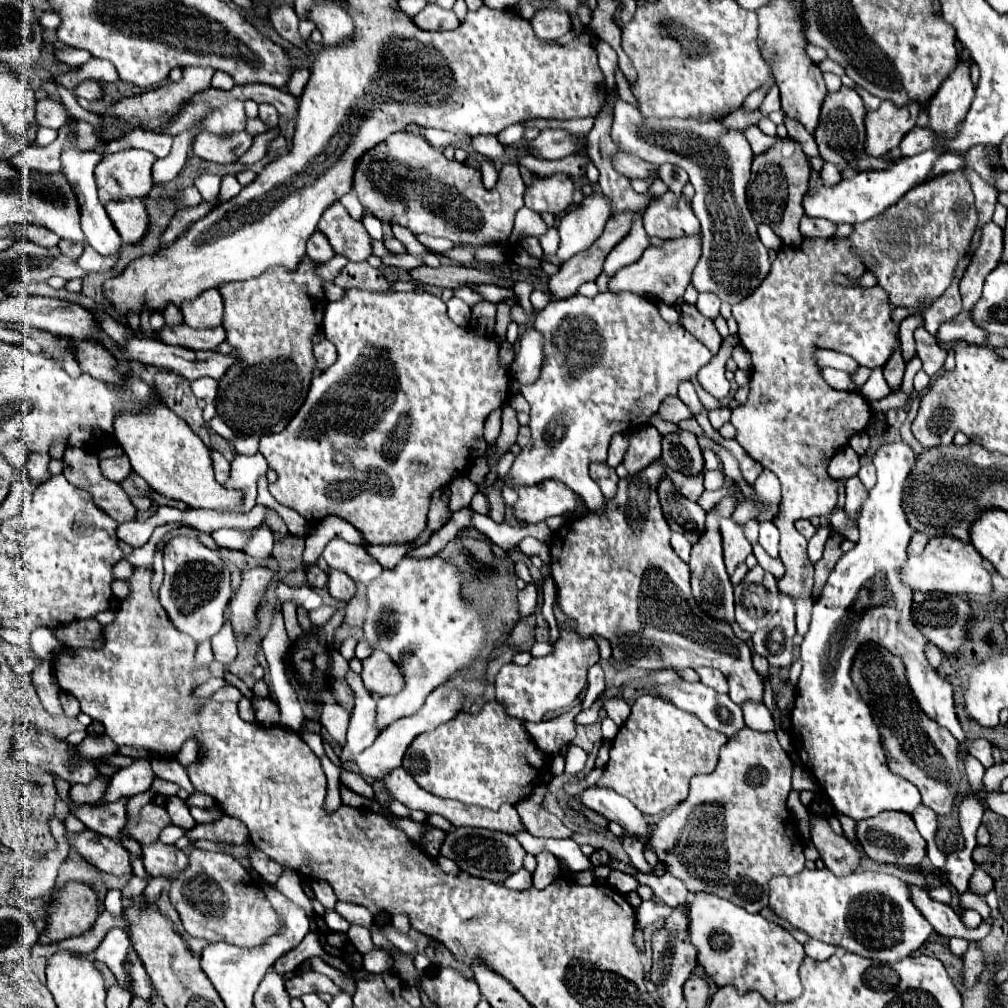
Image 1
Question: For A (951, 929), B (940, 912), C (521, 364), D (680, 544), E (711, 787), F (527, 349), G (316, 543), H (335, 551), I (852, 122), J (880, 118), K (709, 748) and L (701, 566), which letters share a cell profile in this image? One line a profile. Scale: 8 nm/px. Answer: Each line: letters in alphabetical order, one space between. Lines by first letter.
A B
C F
D
E
G
H
I
J
K
L

